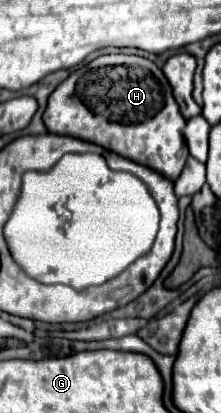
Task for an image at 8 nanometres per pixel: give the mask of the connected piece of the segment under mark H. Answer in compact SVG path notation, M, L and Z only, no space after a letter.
M104 55L74 69L48 97L42 119L50 133L92 141L158 171L170 181L180 177L188 159L182 137L186 119L172 97L172 87L160 67L138 55Z

